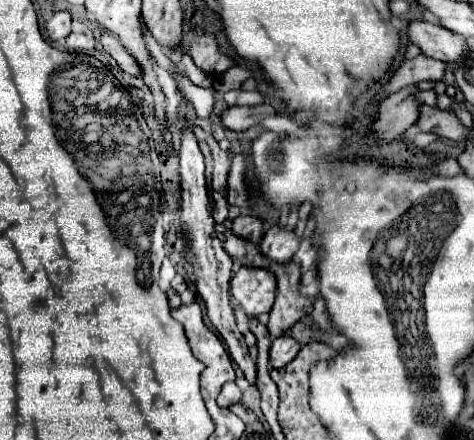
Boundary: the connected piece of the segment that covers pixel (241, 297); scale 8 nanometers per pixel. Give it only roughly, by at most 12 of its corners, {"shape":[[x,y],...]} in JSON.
{"shape":[[241,267],[231,293],[251,319],[271,311],[275,275]]}

